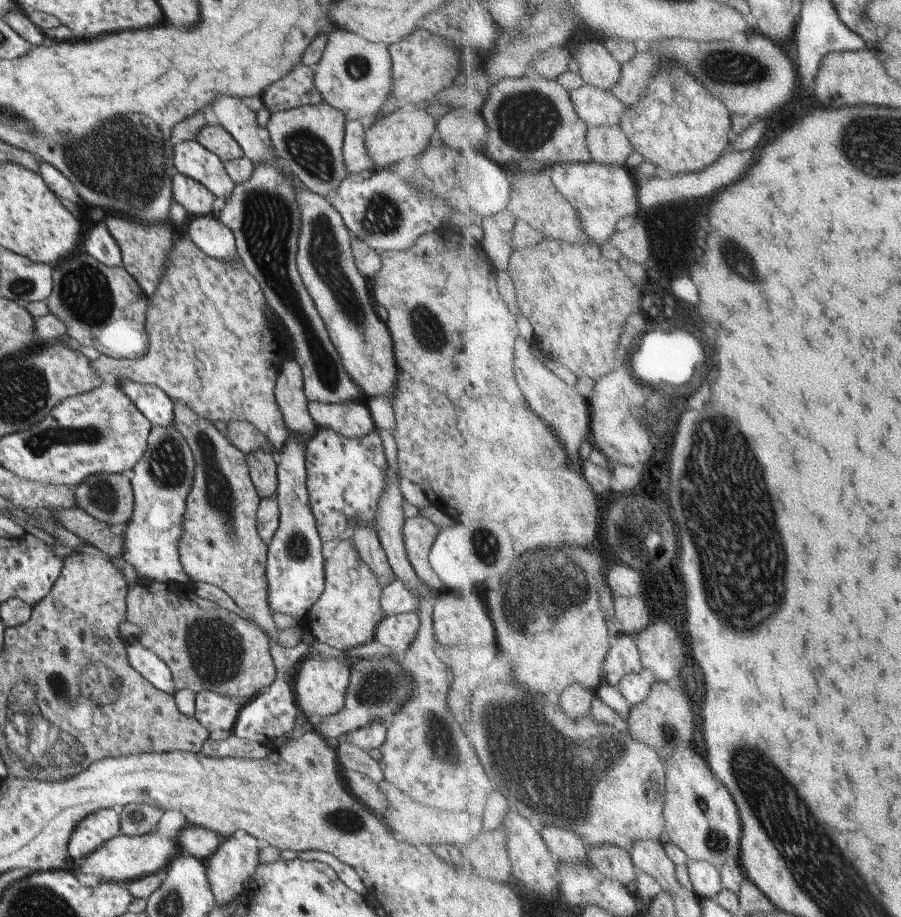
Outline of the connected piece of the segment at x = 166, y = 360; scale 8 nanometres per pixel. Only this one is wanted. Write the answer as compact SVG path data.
M179 232L178 238L172 241L170 249L166 252L166 265L164 271L158 280L158 285L153 291L153 296L147 296L147 314L145 314L145 328L147 328L147 334L149 334L149 344L147 344L146 353L141 358L136 359L122 359L122 358L111 358L105 355L98 355L97 358L92 360L92 369L96 370L96 373L101 377L107 379L115 379L117 377L126 378L141 384L150 384L156 386L159 390L162 390L167 398L173 403L183 403L189 407L195 414L200 417L207 419L210 423L224 422L227 421L245 421L251 423L264 438L268 440L270 447L274 450L273 456L280 453L286 436L288 435L287 426L284 423L281 411L277 406L276 400L274 399L274 384L276 381L276 374L280 368L280 364L284 356L290 355L291 341L289 338L281 335L283 332L280 328L277 328L277 324L270 323L268 311L271 313L266 298L262 293L259 283L254 280L251 273L242 265L242 262L230 263L225 262L221 259L216 259L201 252L195 244L190 241L190 238L185 232Z

